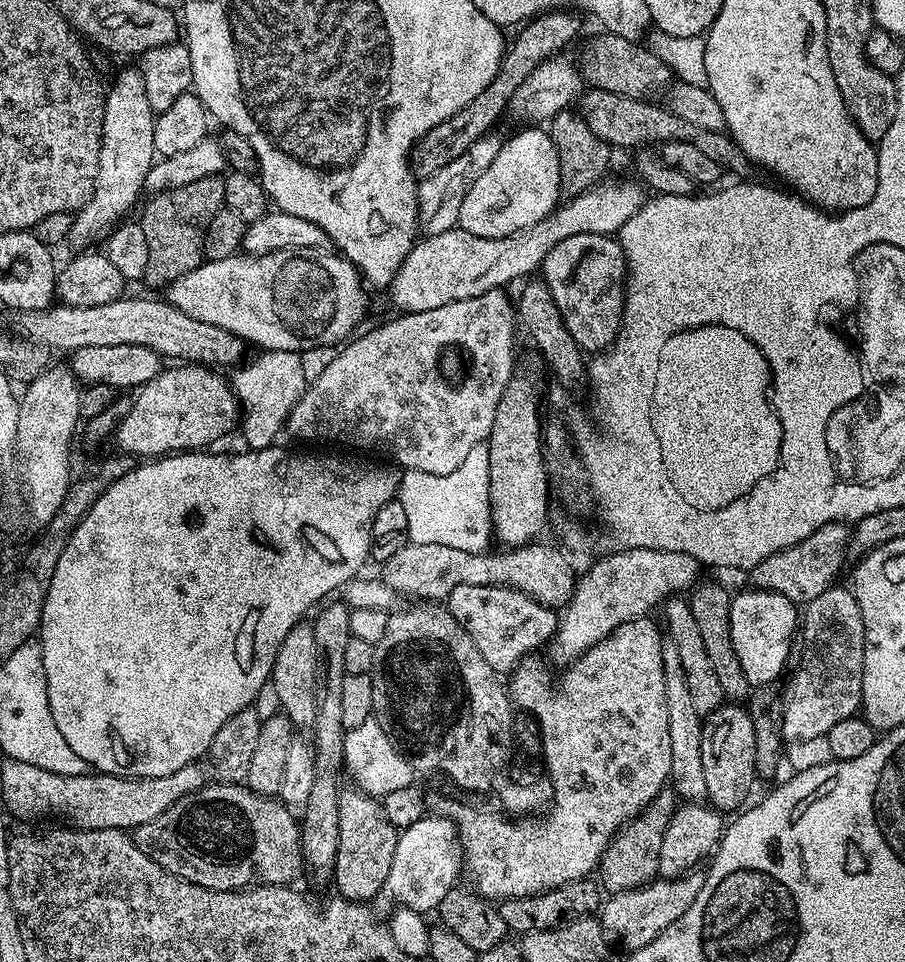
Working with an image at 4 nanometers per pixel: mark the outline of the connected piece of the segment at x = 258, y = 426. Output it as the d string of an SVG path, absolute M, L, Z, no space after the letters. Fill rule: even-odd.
M261 351L252 361L241 363L230 376L232 390L240 401L244 440L249 449L273 447L275 438L282 432L282 423L297 404L308 385L308 373L302 362L303 357L292 351ZM241 367L241 368L240 368ZM240 368L240 369L239 369Z

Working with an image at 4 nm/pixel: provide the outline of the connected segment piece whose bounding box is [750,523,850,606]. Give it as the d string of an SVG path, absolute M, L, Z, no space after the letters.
M847 523L824 524L804 541L770 554L770 558L751 568L751 587L782 594L782 598L790 598L790 602L797 606L808 604L837 583L836 575L848 556L849 539L850 528Z

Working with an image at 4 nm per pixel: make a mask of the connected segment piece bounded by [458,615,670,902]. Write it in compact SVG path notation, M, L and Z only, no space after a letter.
M647 615L640 616L636 620L618 626L615 632L598 641L595 646L586 650L582 656L563 669L564 677L561 678L557 688L548 681L547 670L536 661L536 658L525 659L515 669L511 677L512 692L516 695L517 702L526 711L533 712L537 722L540 723L538 739L543 744L542 758L548 767L547 779L552 782L552 798L550 807L543 814L528 814L516 819L520 821L507 820L496 812L464 812L458 816L462 860L466 865L467 875L468 872L472 875L472 880L476 883L475 891L489 901L512 900L515 896L536 896L540 892L549 892L551 888L591 877L597 871L602 854L608 843L615 838L617 830L636 817L659 792L665 791L670 780L670 722L666 719L666 682L662 682L662 628L657 621L656 625L650 619L652 618Z

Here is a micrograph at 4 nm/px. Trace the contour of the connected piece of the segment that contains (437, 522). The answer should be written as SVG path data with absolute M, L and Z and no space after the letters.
M487 443L474 446L470 454L466 454L466 462L458 466L450 474L426 474L425 472L405 471L400 478L400 491L398 498L406 510L406 526L408 538L413 544L433 544L434 546L450 546L453 544L457 550L470 550L483 552L493 543L492 511L488 503L488 483L490 482L490 458L488 457Z

